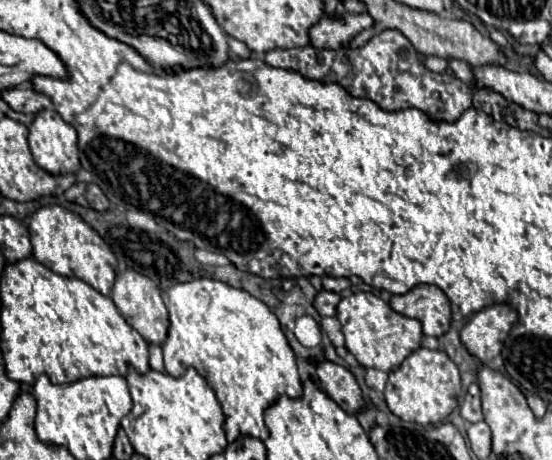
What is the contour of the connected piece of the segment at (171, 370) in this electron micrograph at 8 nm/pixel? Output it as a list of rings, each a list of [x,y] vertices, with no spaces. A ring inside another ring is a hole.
[[[197,279],[191,283],[179,283],[173,285],[167,293],[167,309],[169,309],[169,335],[165,339],[163,355],[165,355],[165,371],[169,375],[185,375],[189,367],[195,367],[197,373],[209,383],[209,387],[215,391],[217,401],[227,417],[225,421],[225,433],[227,441],[233,443],[239,437],[255,437],[265,441],[269,437],[269,431],[263,423],[263,413],[267,407],[271,407],[281,395],[287,395],[291,399],[297,399],[303,395],[301,377],[295,363],[295,353],[291,351],[285,333],[275,319],[275,313],[271,309],[249,295],[243,289],[229,287],[215,279]]]

